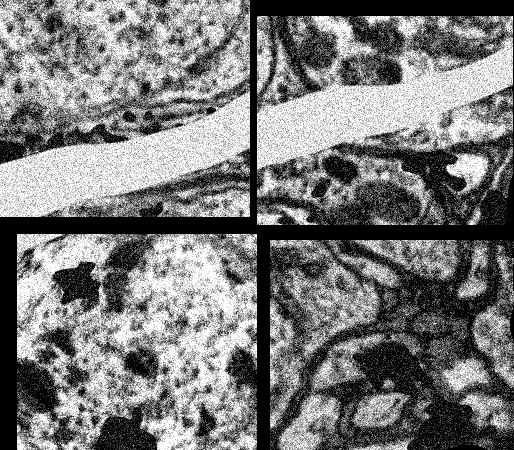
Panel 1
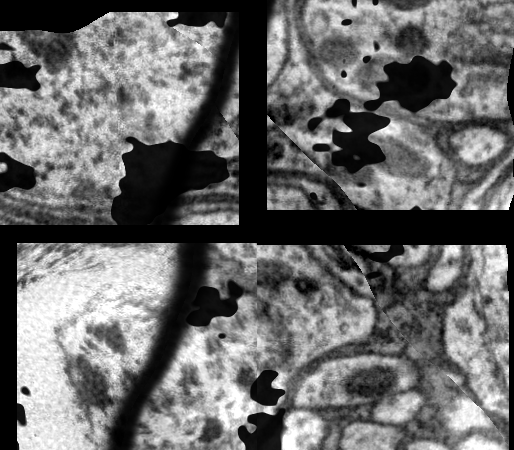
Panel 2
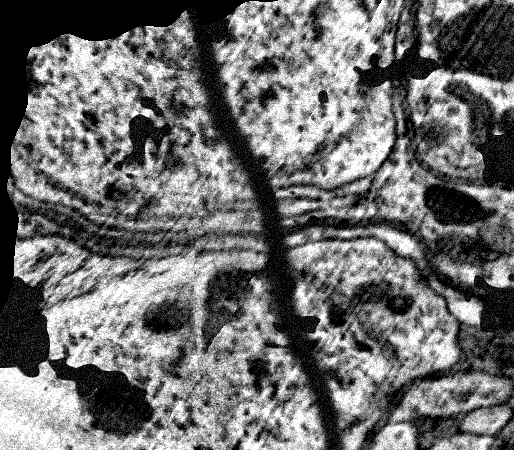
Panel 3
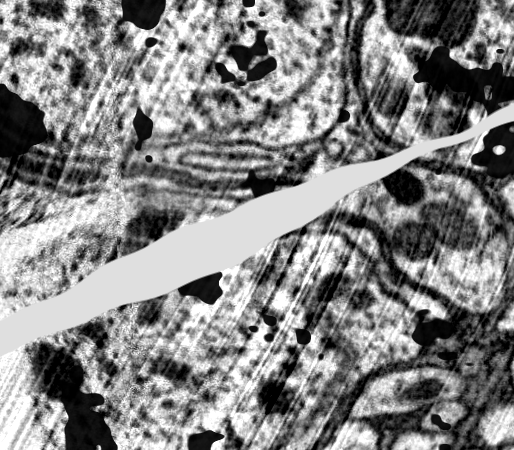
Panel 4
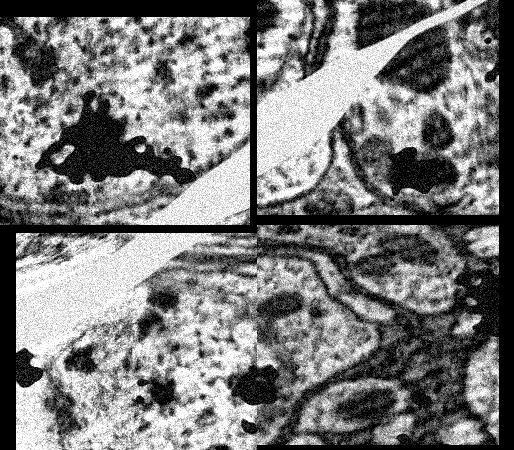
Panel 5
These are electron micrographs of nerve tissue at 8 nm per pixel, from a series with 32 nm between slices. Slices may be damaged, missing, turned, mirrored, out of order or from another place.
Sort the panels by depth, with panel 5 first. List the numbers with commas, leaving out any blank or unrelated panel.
5, 2, 1, 4, 3

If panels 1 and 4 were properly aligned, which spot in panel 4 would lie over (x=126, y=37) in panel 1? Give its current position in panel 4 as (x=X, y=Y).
(x=194, y=68)

